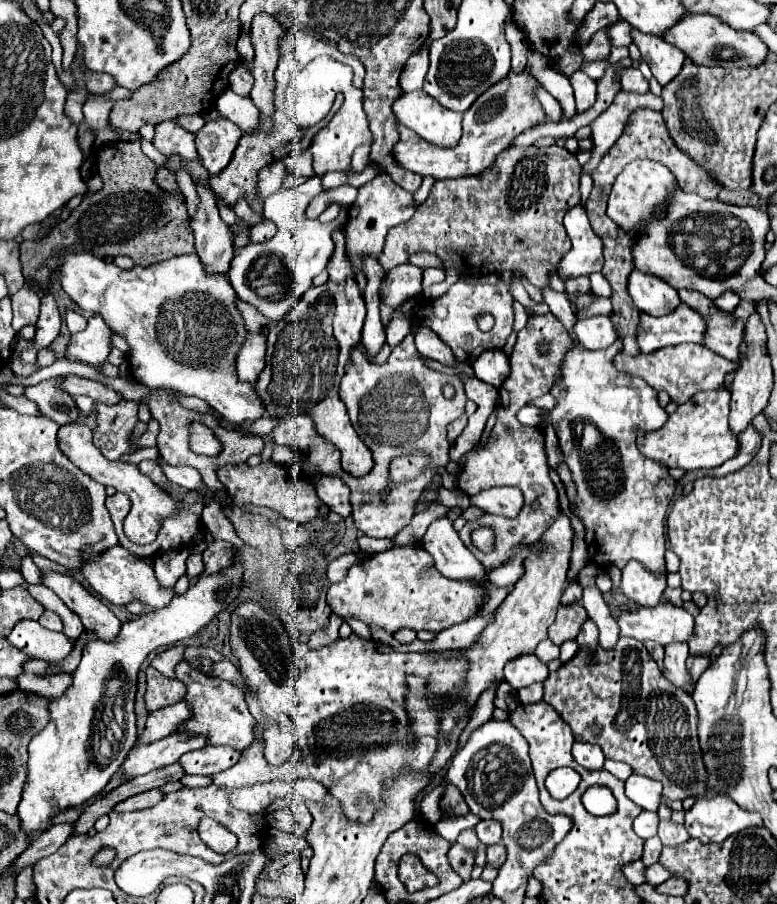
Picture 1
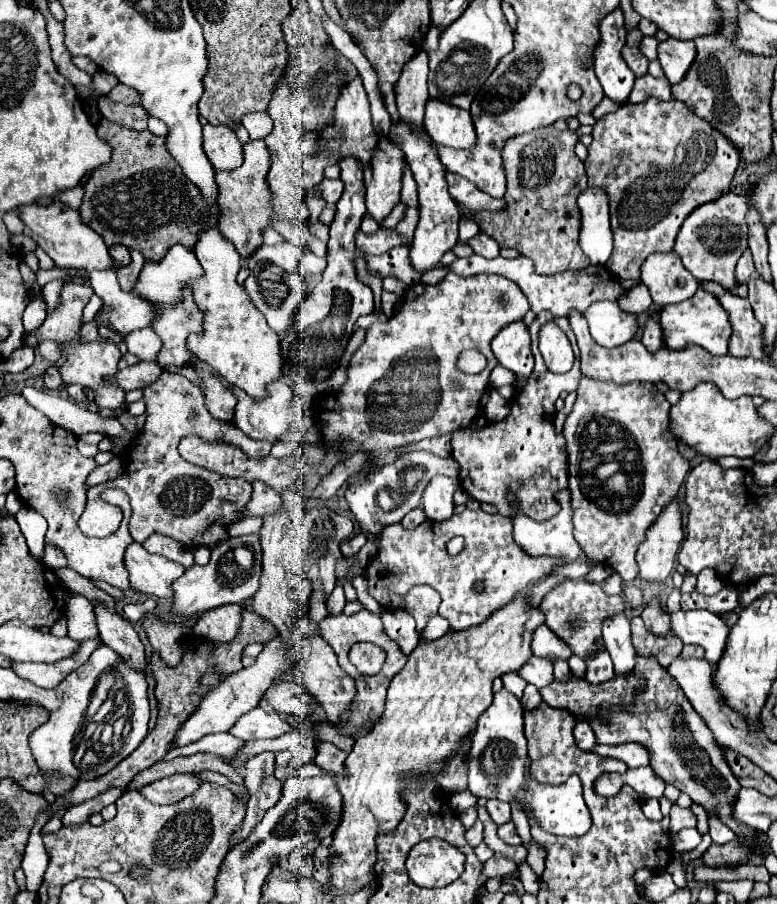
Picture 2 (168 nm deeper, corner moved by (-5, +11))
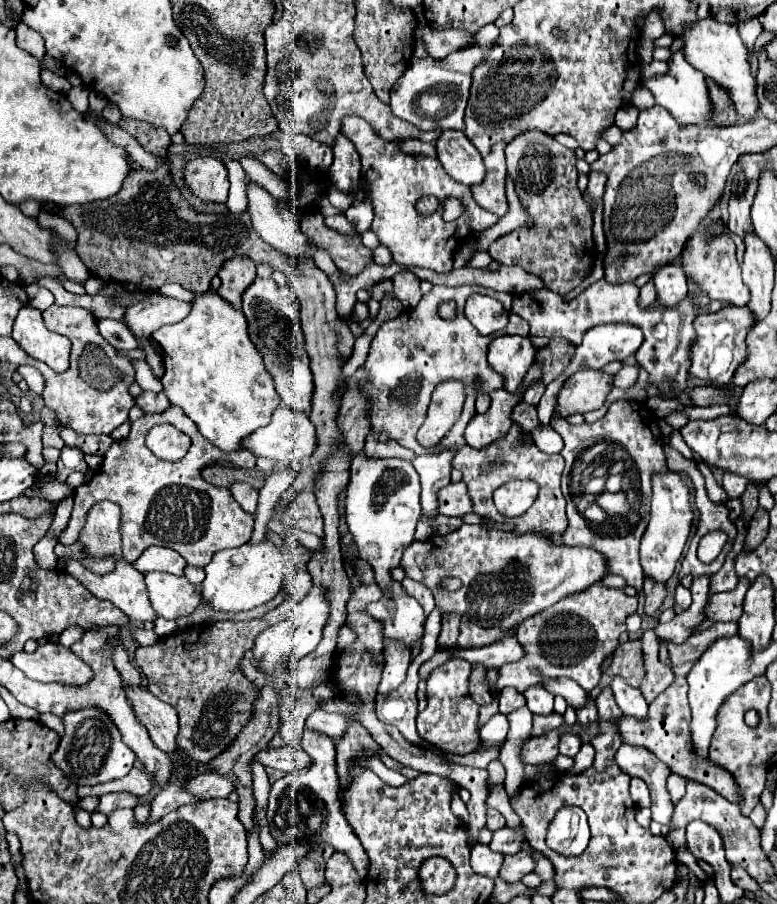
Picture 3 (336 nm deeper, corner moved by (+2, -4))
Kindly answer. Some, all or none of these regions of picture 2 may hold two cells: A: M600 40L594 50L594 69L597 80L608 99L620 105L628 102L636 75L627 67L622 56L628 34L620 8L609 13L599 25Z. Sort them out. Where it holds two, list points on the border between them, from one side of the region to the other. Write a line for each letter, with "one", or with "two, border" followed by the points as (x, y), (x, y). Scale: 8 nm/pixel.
A: one

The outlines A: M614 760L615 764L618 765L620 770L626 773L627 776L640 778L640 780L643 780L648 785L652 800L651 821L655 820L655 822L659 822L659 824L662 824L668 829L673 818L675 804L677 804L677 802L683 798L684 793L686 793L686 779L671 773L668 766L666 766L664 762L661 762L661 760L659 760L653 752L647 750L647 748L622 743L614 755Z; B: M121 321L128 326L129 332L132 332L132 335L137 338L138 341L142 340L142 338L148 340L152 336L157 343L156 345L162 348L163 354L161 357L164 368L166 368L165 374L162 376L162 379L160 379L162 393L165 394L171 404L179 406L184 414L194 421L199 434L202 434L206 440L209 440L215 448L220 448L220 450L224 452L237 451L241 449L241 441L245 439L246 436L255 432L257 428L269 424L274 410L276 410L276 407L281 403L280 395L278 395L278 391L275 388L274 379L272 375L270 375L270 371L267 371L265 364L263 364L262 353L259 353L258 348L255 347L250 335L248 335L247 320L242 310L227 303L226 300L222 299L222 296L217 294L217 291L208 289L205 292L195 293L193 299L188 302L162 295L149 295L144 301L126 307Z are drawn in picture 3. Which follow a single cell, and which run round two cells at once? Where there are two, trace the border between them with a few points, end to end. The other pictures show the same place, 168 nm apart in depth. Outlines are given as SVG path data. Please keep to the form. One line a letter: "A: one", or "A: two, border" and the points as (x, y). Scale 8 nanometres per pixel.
A: two, border (671, 773), (666, 778), (666, 788), (669, 799), (674, 804)
B: two, border (188, 301), (190, 308), (184, 318), (175, 323), (162, 325), (151, 335)

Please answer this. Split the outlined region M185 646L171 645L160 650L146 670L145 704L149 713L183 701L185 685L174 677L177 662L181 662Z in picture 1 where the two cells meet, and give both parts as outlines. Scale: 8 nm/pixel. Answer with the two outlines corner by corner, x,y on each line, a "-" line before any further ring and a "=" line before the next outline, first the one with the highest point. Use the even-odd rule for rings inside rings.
171,645
160,650
151,661
152,667
156,668
156,671
160,672
160,674
164,674
164,676
168,678
173,678
176,663
181,662
184,659
184,649
185,646
182,645
=
152,665
146,670
146,677
145,704
149,713
183,701
186,689
181,680
160,674

